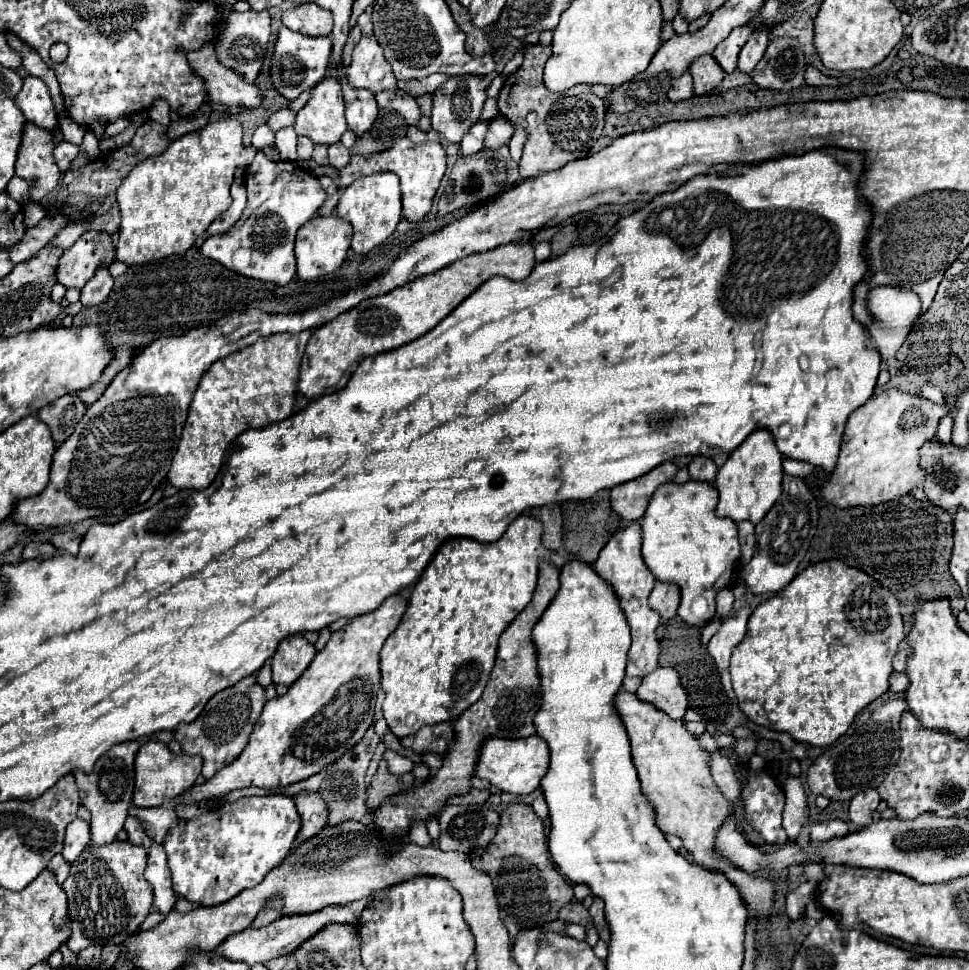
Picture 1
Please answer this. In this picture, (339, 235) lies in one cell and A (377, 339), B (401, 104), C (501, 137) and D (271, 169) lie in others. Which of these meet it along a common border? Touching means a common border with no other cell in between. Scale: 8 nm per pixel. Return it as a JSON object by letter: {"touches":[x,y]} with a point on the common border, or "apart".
{"A":"apart","B":"apart","C":"apart","D":{"touches":[294,244]}}

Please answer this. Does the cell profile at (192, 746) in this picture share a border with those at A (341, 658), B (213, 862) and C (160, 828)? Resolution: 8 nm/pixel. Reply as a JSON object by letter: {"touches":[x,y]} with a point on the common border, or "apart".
{"A":{"touches":[243,748]},"B":"apart","C":"apart"}

